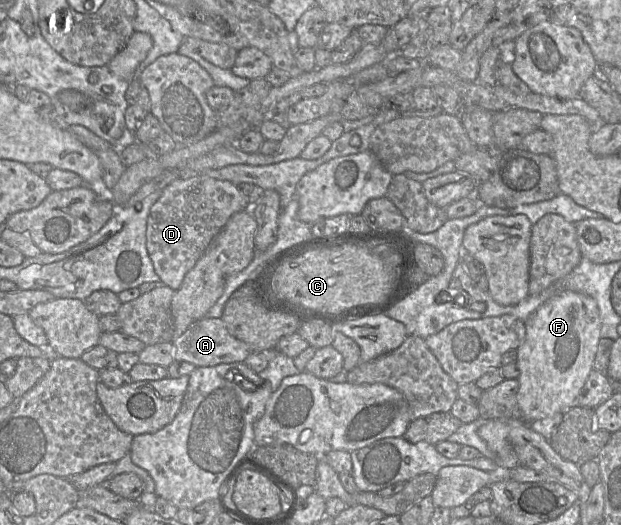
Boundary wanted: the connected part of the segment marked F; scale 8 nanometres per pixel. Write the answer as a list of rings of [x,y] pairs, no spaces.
[[[564,291],[542,304],[526,321],[526,335],[517,348],[520,370],[517,403],[528,423],[565,413],[575,401],[594,369],[601,319],[596,301],[585,294]]]

